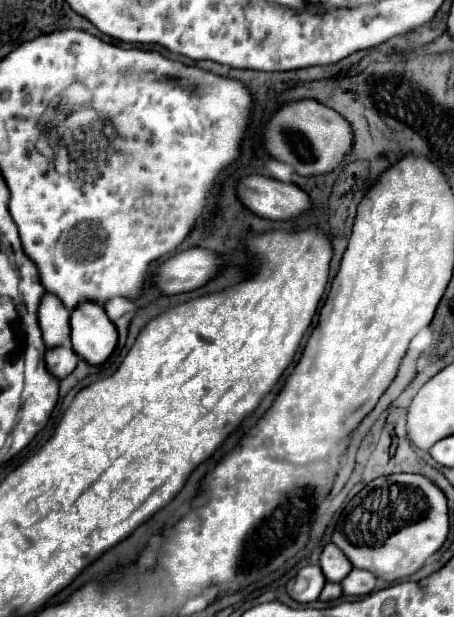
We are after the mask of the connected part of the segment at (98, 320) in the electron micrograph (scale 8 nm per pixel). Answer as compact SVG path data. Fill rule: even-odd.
M81 303L71 313L71 343L73 351L93 367L103 365L111 357L117 345L117 329L101 305Z

